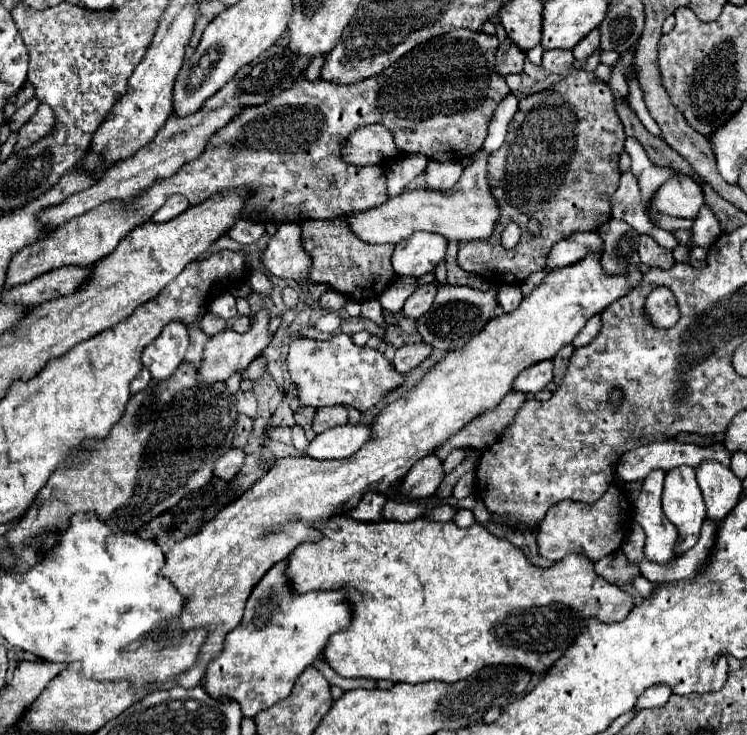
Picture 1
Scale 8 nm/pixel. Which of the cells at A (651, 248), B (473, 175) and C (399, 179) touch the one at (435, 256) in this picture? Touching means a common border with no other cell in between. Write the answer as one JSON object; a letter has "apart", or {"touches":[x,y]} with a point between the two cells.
{"A":"apart","B":{"touches":[423,231]},"C":"apart"}

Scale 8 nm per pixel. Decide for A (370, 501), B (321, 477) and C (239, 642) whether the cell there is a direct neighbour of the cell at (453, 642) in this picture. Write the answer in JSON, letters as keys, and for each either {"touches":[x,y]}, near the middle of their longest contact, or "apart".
{"A":{"touches":[361,520]},"B":{"touches":[316,530]},"C":{"touches":[324,590]}}

